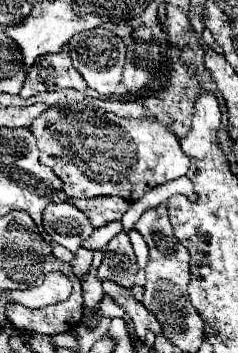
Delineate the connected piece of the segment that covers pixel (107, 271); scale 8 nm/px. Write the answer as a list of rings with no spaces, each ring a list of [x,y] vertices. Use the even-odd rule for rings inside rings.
[[[119,233],[105,247],[105,257],[101,267],[97,269],[97,279],[111,279],[125,289],[135,285],[135,273],[139,271],[137,261],[133,259],[133,249],[127,233]]]

